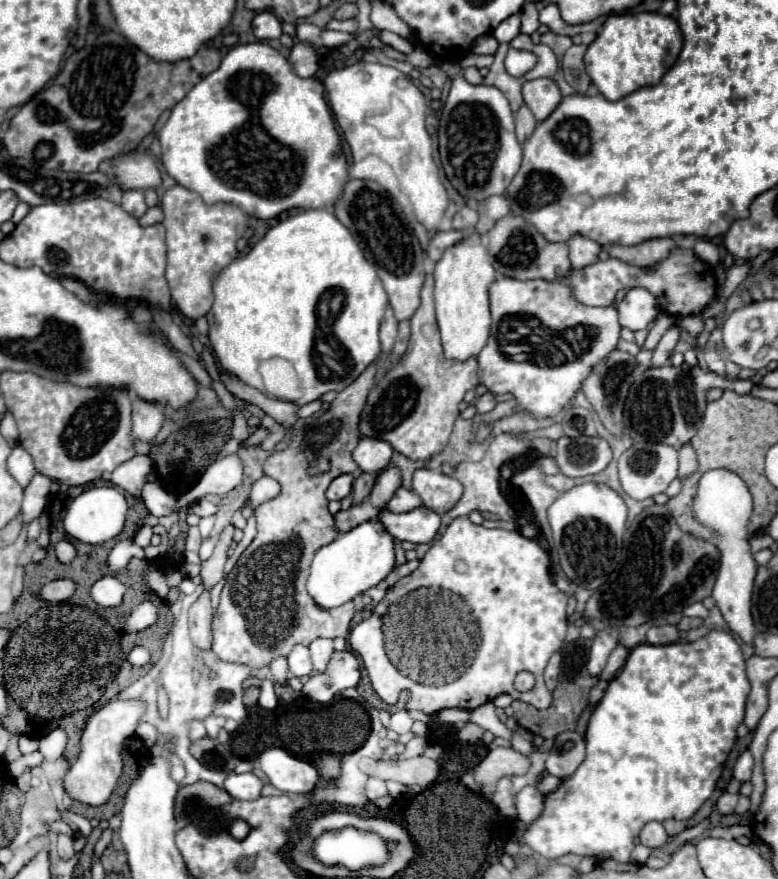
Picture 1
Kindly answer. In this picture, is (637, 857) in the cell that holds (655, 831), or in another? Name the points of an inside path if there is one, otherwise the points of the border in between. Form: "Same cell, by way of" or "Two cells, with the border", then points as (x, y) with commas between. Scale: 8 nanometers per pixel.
Two cells, with the border (638, 841), (642, 845), (646, 845), (646, 847), (655, 848), (657, 850)

